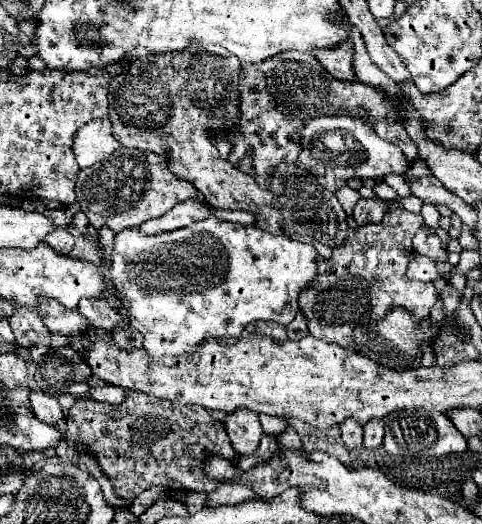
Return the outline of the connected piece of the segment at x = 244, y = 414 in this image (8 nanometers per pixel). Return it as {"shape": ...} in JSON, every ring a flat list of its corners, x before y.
{"shape":[[245,408,235,410,225,418,225,430,237,454,253,454,263,436,259,416]]}

